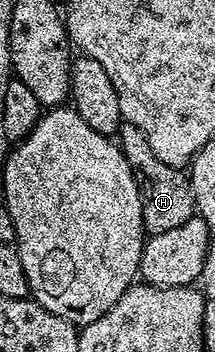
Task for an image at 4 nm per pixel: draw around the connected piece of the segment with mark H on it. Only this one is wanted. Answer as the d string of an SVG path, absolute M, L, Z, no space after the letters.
M123 123L119 126L117 144L125 155L129 167L135 176L135 182L141 195L141 219L143 228L148 234L170 231L196 216L195 196L191 190L191 178L183 169L169 167L169 163L161 163L157 154L150 149L145 135L137 131L137 127Z

